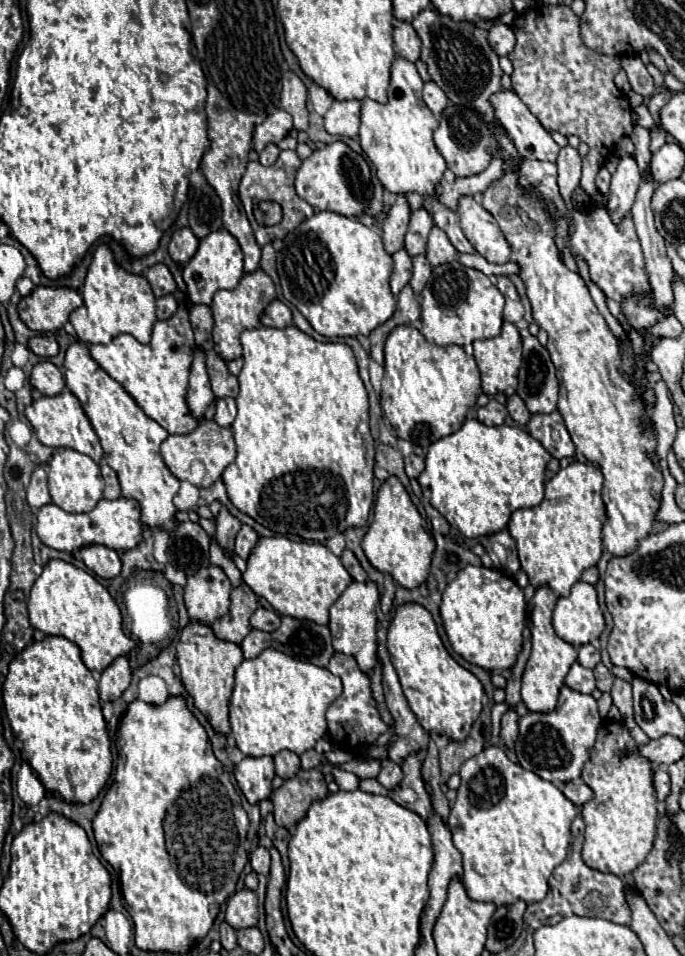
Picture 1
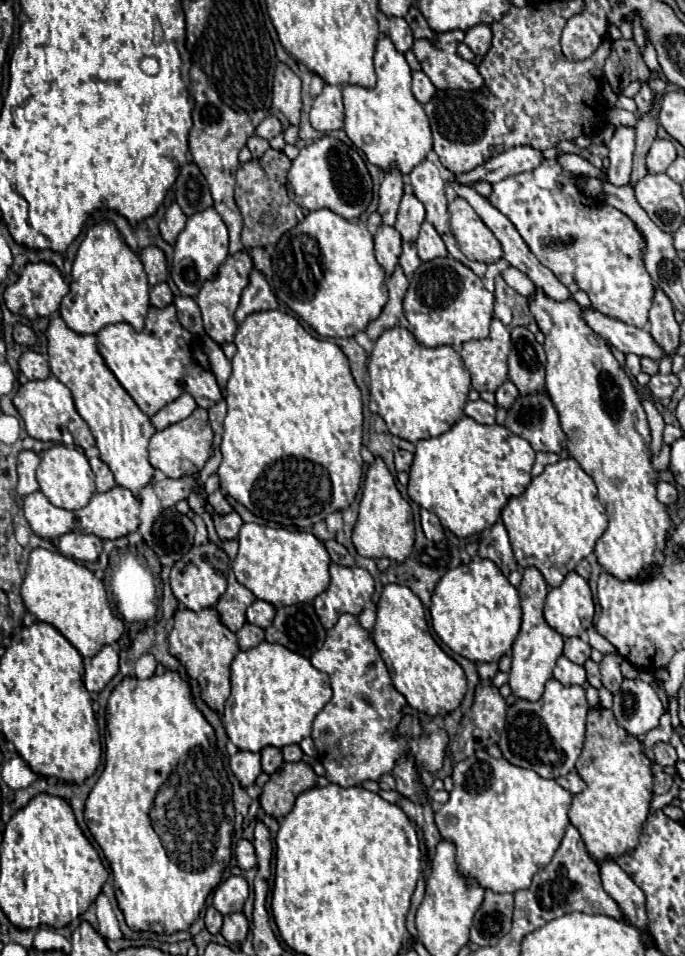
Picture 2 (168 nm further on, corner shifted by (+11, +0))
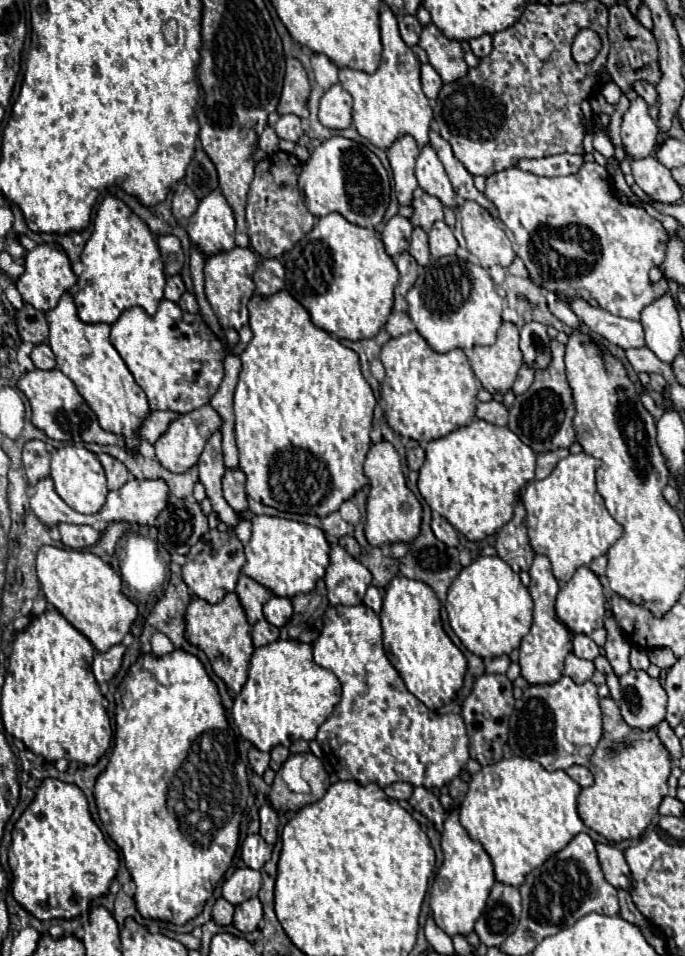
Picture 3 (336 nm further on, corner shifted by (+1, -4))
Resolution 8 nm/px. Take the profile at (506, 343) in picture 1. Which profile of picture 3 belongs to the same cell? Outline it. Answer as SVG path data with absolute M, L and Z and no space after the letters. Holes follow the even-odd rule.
M502 323L498 341L490 347L472 347L468 353L470 365L486 391L506 393L522 365L522 351L518 347L518 329L514 323Z

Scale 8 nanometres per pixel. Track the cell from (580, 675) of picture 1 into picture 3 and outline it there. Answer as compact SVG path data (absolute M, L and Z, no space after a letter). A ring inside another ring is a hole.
M570 653L566 657L566 667L564 667L564 675L568 675L572 681L576 683L584 683L590 681L594 675L594 663L576 657L574 653Z

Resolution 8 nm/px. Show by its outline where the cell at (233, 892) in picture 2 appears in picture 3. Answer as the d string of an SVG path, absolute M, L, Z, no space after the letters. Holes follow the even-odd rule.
M250 867L236 869L224 883L222 883L222 897L230 901L232 905L240 905L242 901L256 897L262 885L260 871L254 871Z

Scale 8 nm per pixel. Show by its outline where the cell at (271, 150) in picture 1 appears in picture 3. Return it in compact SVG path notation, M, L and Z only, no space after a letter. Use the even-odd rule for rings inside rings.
M266 125L266 129L262 131L262 135L260 135L260 139L258 139L258 147L260 147L262 151L266 151L268 155L278 151L278 135L276 135L274 127Z

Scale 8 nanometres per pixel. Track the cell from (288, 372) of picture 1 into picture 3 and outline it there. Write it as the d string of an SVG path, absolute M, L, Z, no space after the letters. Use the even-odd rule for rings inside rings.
M278 291L274 295L268 297L260 297L260 295L252 295L250 303L248 303L248 311L250 311L250 329L254 333L252 341L248 343L248 347L244 349L244 353L240 355L242 361L242 371L240 371L240 379L236 385L236 393L234 393L234 415L236 415L236 445L240 451L240 467L246 473L246 493L270 507L276 507L282 513L290 513L290 515L306 515L306 513L314 513L314 515L328 515L332 511L338 511L338 507L342 505L342 501L350 499L360 487L364 487L368 483L368 477L362 471L366 453L372 445L370 441L370 429L372 429L372 411L376 405L374 393L370 389L370 385L366 383L366 379L360 373L360 361L358 355L348 349L346 345L342 345L336 337L332 337L330 333L326 333L324 329L318 329L312 321L308 311L286 291Z

